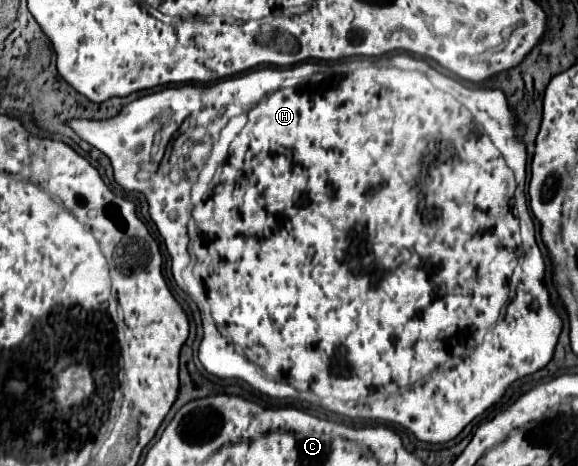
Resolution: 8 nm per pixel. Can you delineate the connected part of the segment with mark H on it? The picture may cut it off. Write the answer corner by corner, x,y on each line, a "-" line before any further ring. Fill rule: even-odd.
406,52
388,53
381,58
353,57
349,59
348,62
328,62
328,64
314,64
314,62
310,64
310,62
306,62
306,64
302,64
302,66
296,66
296,68
282,68
282,70
273,67
256,68
248,71
246,74
243,73
242,76
232,76
218,80
218,82
212,83
212,86
202,86
202,90
204,90
204,94
202,94
202,108
200,108
200,112
198,112
198,116
196,116
196,122
198,122
198,126
204,126
204,128
206,128
208,146
212,146
216,140
218,140
218,142
214,144
212,154
210,154
206,166
202,168
196,186
194,186
196,174
198,174
198,168
196,168
196,166
200,166
202,160
206,160
206,158
196,158
194,164
188,162
186,168
180,168
180,182
174,184
174,186
164,186
164,174
160,174
160,168
158,168
160,162
162,162
162,158
164,158
166,146
168,146
168,142
170,142
172,136
174,136
174,134
172,134
172,124
168,124
168,118
166,118
166,114
164,114
164,112
166,112
166,110
164,110
164,108
166,108
166,106
164,106
164,88
158,90
158,92
146,94
146,96
142,96
142,98
138,98
138,100
134,100
134,102
130,102
130,104
124,106
114,118
108,118
108,120
70,120
68,126
72,126
74,132
76,132
82,140
86,140
88,144
92,144
94,148
98,148
100,152
104,152
104,154
110,158
110,162
112,162
112,166
114,166
114,180
116,180
124,190
136,190
136,192
142,192
142,194
146,196
146,200
148,200
148,204
150,204
150,216
152,216
152,220
154,220
154,224
156,224
156,228
158,228
158,232
160,232
160,236
162,236
162,240
164,240
164,244
166,244
168,254
172,256
173,277
177,285
196,303
200,311
204,340
202,340
202,344
200,344
198,358
200,358
202,366
204,366
210,374
214,374
214,376
218,376
218,378
240,378
240,380
248,382
252,388
256,388
256,390
260,390
262,394
268,394
268,396
272,396
272,398
298,398
298,400
302,398
302,401
324,407
327,410
331,410
333,413
344,415
352,420
386,420
386,422
394,422
394,424
400,424
400,426
412,430
414,436
416,436
418,440
422,440
422,442
440,444
440,442
448,442
448,440
456,438
476,416
480,416
486,408
490,408
494,402
498,402
498,400
502,398
502,394
506,392
506,388
508,388
514,380
518,380
518,378
522,378
522,376
528,376
528,374
534,374
534,372
538,372
540,368
544,368
544,366
550,362
552,354
554,354
554,346
556,346
558,336
560,336
560,330
562,330
562,320
560,320
560,316
556,314
556,310
550,306
550,296
548,296
548,290
546,290
546,286
544,286
544,260
542,260
540,248
538,248
536,244
530,244
530,248
524,250
524,254
522,254
521,221
518,216
516,216
516,208
514,208
514,190
516,190
516,182
518,182
518,184
524,184
524,182
526,182
526,148
524,148
524,142
522,142
524,128
516,122
514,114
512,114
510,108
508,108
506,96
504,96
500,90
479,90
480,88
479,85
473,85
459,78
452,77
450,71
445,70
440,64
433,60
420,59
-
188,236
190,239
189,247
194,240
200,239
198,242
194,242
194,254
196,254
196,258
198,258
196,264
188,264
188,262
190,262
190,254
188,254

